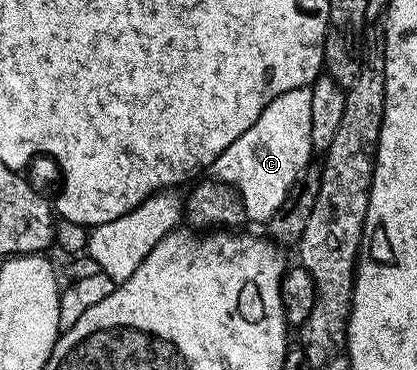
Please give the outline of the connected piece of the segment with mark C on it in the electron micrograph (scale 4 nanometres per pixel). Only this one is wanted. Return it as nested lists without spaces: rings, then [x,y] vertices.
[[[303,86],[282,92],[282,96],[270,100],[262,116],[258,116],[258,120],[254,120],[254,124],[250,124],[250,128],[246,128],[246,132],[242,132],[234,144],[230,144],[230,148],[226,148],[226,152],[222,152],[222,156],[218,156],[210,168],[211,177],[230,184],[239,192],[244,213],[251,221],[253,218],[260,224],[267,223],[268,218],[282,208],[296,177],[303,174],[313,161],[314,151],[310,140],[311,95],[311,89]]]

